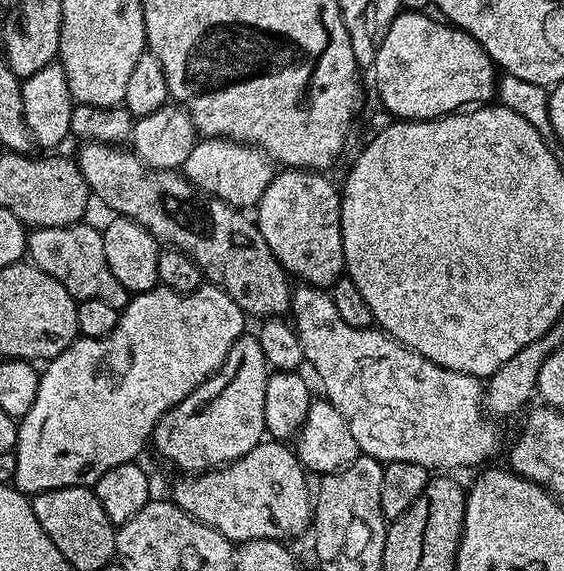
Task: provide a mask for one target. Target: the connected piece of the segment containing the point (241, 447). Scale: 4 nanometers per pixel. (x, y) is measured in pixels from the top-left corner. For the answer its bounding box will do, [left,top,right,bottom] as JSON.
[151,334,271,474]

